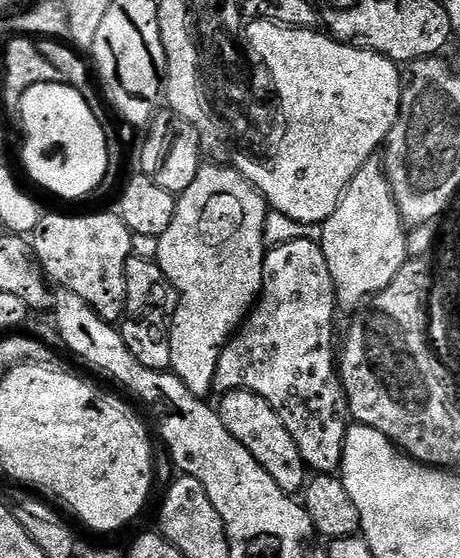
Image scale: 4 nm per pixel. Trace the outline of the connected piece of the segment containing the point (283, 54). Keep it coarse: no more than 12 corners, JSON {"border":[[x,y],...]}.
{"border":[[251,20],[288,147],[244,167],[324,224],[385,146],[401,68],[320,29]]}

